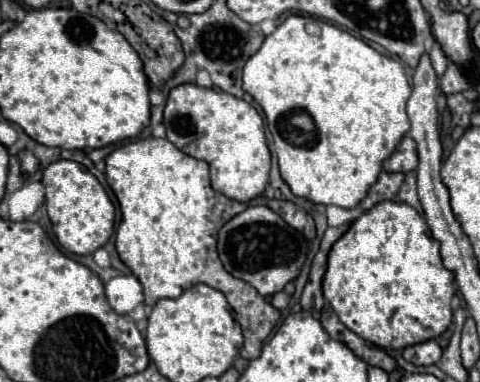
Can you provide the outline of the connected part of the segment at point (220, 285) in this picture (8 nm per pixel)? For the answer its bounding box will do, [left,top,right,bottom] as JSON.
[105,137,281,359]

